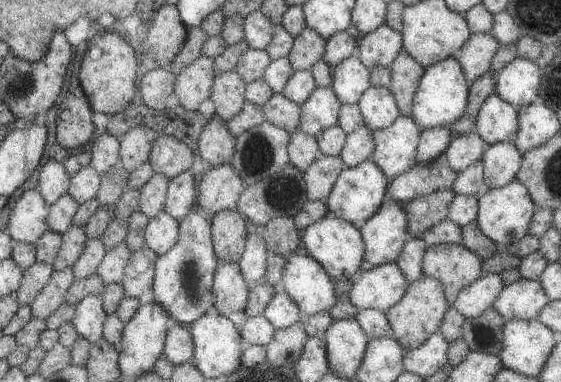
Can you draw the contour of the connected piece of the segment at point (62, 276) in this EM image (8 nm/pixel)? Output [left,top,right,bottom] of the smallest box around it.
[30,267,75,321]

